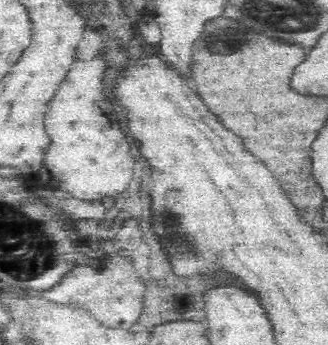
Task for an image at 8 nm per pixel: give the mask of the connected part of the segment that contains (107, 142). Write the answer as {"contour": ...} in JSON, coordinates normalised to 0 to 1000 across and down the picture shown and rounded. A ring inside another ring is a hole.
{"contour":[[[305,171],[287,177],[232,177],[207,212],[207,223],[183,241],[177,270],[146,304],[140,333],[140,380],[159,403],[152,438],[140,449],[134,484],[152,513],[177,530],[183,554],[207,554],[220,571],[256,583],[308,583],[317,571],[354,571],[390,548],[405,510],[409,461],[396,455],[396,420],[378,386],[360,368],[360,351],[317,351],[317,339],[348,339],[348,316],[311,270],[311,200],[317,183]]]}

